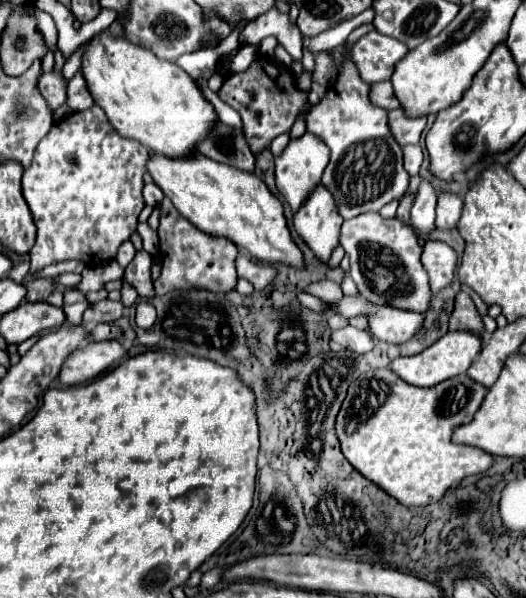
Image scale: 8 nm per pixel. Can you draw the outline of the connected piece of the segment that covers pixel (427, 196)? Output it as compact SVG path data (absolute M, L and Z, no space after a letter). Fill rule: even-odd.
M423 181L419 185L415 203L411 207L411 227L421 237L427 237L429 233L435 231L435 203L437 203L437 195L433 193L431 185Z

